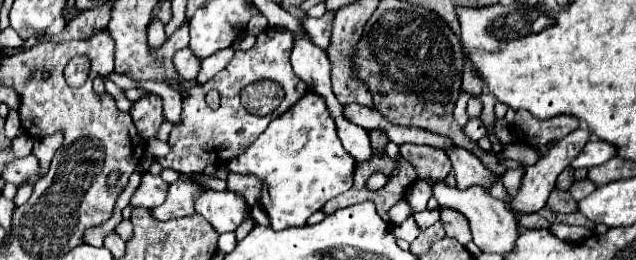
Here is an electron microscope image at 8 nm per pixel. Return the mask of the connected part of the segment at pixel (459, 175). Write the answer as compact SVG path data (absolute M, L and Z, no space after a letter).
M449 147L445 149L447 157L451 157L453 175L457 179L457 189L467 189L471 185L481 185L485 191L489 191L491 183L497 179L495 173L491 173L479 159L475 159L473 153L465 151L463 147Z

